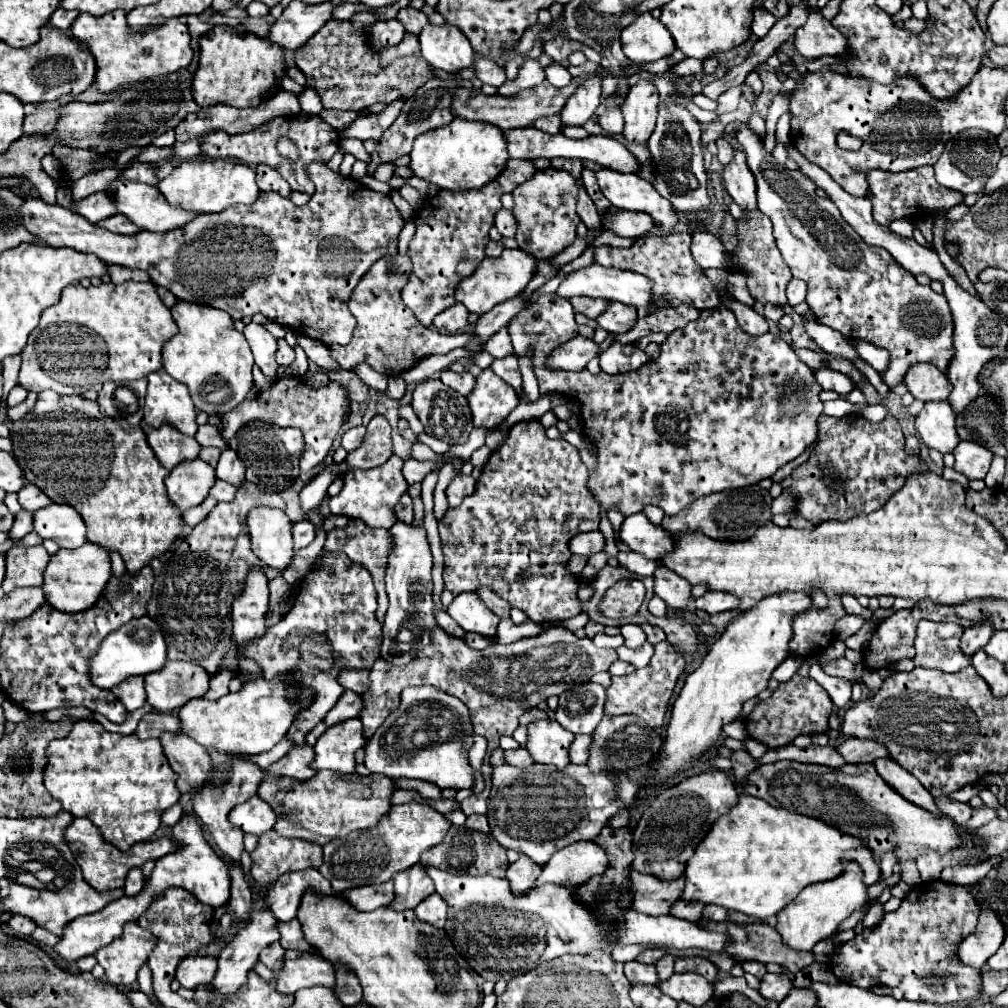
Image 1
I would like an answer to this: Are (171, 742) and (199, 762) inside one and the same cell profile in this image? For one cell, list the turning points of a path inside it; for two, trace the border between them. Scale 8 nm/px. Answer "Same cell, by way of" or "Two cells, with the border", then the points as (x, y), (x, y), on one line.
Same cell, by way of (184, 756)

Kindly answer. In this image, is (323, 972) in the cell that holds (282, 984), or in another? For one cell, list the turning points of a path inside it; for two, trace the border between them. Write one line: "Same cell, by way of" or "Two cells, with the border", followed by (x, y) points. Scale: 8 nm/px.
Same cell, by way of (287, 979)

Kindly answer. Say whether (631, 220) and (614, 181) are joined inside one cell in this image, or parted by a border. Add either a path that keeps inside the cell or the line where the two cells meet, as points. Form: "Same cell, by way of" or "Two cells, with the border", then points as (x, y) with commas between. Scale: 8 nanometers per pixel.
Two cells, with the border (611, 206), (631, 211), (642, 211), (643, 213), (646, 213), (647, 215), (650, 215), (653, 218), (653, 223), (655, 224), (655, 227)

